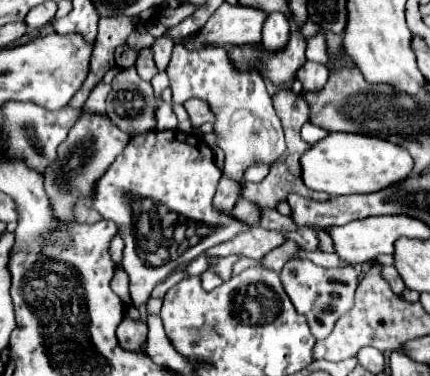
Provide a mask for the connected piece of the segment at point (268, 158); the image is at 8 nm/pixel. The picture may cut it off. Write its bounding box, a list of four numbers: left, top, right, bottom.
[167,46,285,183]

